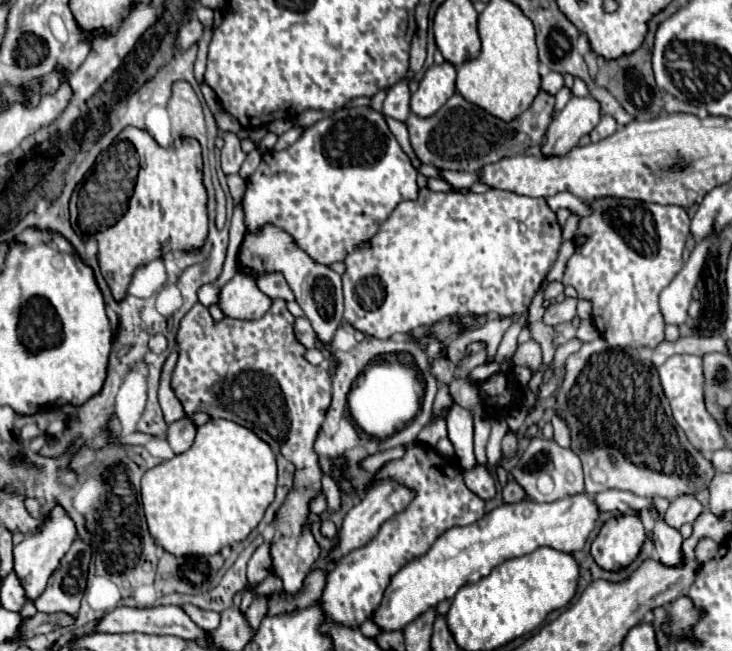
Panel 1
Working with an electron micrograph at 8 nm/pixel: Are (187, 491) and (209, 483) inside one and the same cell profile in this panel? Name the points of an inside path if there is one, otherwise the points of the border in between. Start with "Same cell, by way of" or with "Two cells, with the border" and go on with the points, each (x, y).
Same cell, by way of (197, 487)

